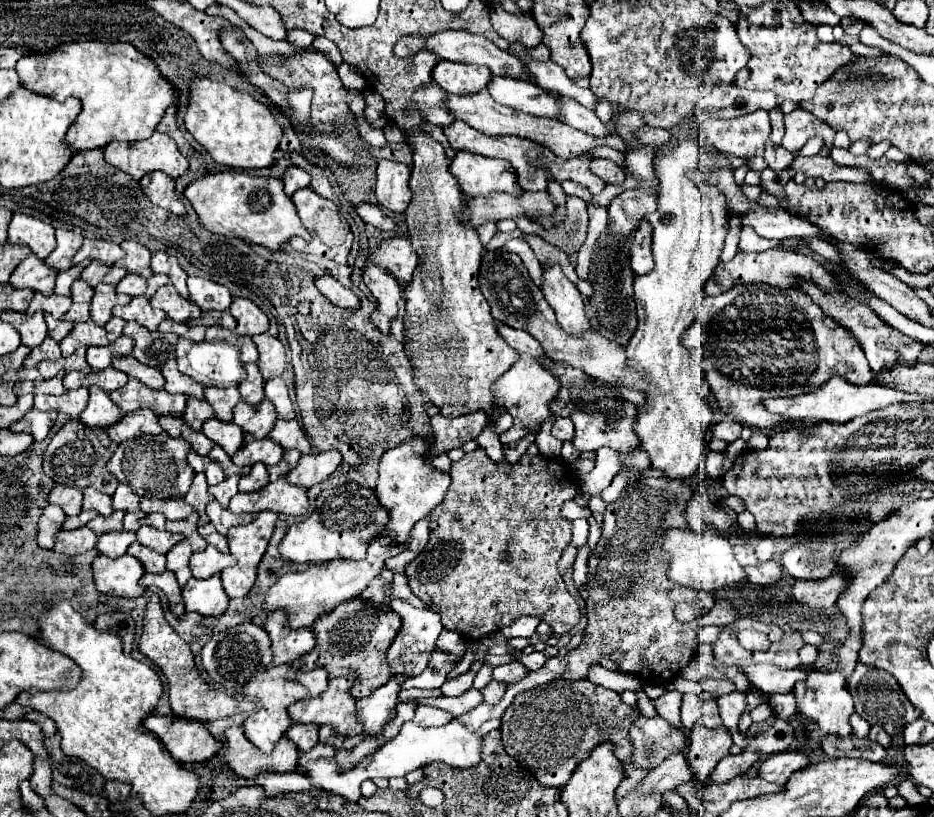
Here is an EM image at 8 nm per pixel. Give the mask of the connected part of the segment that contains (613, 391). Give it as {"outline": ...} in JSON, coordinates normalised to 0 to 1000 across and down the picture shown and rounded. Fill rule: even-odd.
{"outline":[[[579,436],[579,448],[590,453],[590,458],[601,468],[601,475],[599,475],[596,485],[592,487],[590,504],[613,514],[613,519],[616,519],[613,543],[620,553],[628,553],[628,551],[637,553],[643,546],[652,546],[661,553],[671,553],[671,551],[678,551],[680,546],[684,546],[684,536],[678,529],[682,499],[676,492],[667,490],[658,472],[637,470],[635,463],[628,460],[626,455],[611,450],[607,446],[594,446],[586,436]]]}

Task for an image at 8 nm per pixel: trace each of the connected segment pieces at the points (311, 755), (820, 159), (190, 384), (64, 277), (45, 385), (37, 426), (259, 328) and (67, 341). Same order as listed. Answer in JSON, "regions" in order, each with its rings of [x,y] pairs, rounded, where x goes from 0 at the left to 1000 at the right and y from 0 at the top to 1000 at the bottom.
{"regions":[[[[342,908],[337,916],[333,916],[331,920],[322,923],[322,928],[320,928],[320,942],[322,942],[331,930],[339,930],[339,928],[357,928],[359,920],[361,920],[359,913],[354,913],[352,908],[350,908],[350,911]]],[[[877,188],[868,193],[855,191],[847,198],[847,206],[851,211],[860,211],[862,215],[870,215],[870,218],[879,215],[885,223],[930,223],[933,220],[933,215],[926,208],[896,203],[890,196],[890,191],[877,191]]],[[[179,441],[177,448],[172,450],[175,460],[177,460],[177,477],[181,482],[198,482],[198,485],[209,485],[209,487],[217,487],[217,472],[211,470],[207,463],[194,458],[190,453],[190,443],[187,441]]],[[[95,318],[82,323],[82,326],[76,326],[74,330],[70,333],[63,333],[61,335],[61,343],[59,343],[59,360],[65,360],[65,362],[74,362],[74,353],[76,348],[87,338],[87,330],[95,323]]],[[[63,455],[59,463],[55,465],[44,465],[35,470],[35,482],[57,482],[57,485],[65,485],[70,480],[65,465],[67,465],[70,455]]],[[[35,499],[33,504],[29,504],[20,517],[16,517],[10,526],[12,529],[29,529],[33,531],[37,539],[48,539],[57,517],[59,517],[61,507],[59,504],[44,504],[40,499]]],[[[252,365],[245,382],[254,392],[254,401],[249,404],[254,406],[254,411],[273,411],[288,404],[288,389],[275,372],[264,365]]],[[[100,392],[80,397],[80,401],[63,419],[67,436],[76,436],[85,424],[115,424],[115,406],[112,401],[100,397]]]]}

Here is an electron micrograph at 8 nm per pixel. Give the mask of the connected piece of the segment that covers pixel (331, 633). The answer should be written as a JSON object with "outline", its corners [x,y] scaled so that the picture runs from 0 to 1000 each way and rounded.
{"outline":[[[389,732],[365,737],[361,744],[357,744],[357,749],[346,752],[335,764],[335,776],[339,783],[339,815],[346,815],[350,823],[382,823],[376,849],[380,854],[391,854],[419,830],[412,798],[416,796],[416,788],[421,788],[427,769],[427,752],[421,747],[410,747],[410,739]]]}

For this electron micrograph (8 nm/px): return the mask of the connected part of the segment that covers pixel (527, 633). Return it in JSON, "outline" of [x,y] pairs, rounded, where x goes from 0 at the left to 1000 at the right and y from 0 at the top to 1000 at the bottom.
{"outline":[[[558,754],[556,759],[551,759],[549,764],[541,766],[536,774],[539,778],[545,783],[545,781],[554,781],[554,778],[560,778],[560,781],[569,781],[573,776],[573,769],[577,766],[577,761],[581,761],[581,756],[575,756],[575,754]]]}

